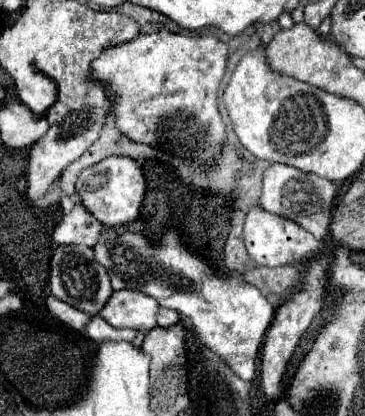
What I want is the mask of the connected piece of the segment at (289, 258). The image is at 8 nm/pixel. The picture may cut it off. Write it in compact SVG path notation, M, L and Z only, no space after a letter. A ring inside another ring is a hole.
M256 206L256 210L248 212L246 224L244 224L244 238L246 238L246 248L248 248L250 256L258 264L270 266L270 268L302 264L302 262L312 260L320 252L320 242L310 232L306 232L302 226L298 226L296 222L292 222L288 218L268 214L260 206Z

